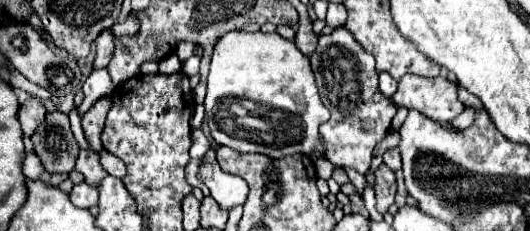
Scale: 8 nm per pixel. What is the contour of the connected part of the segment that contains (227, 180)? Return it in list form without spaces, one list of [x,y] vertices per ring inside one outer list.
[[[209,149],[203,155],[203,165],[199,165],[199,179],[209,187],[211,197],[223,207],[231,209],[237,205],[243,205],[247,199],[249,188],[241,177],[225,173],[217,165],[215,149]]]

